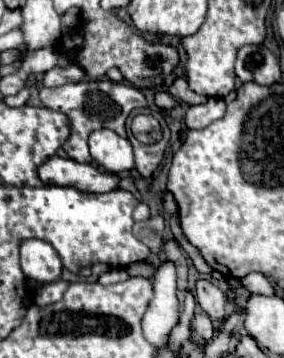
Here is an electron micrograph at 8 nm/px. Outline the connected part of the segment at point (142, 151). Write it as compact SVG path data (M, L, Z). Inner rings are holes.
M141 108L133 110L131 112L131 116L128 116L126 120L126 130L127 140L129 140L129 142L131 142L131 146L133 146L134 167L139 170L139 174L141 174L141 176L151 176L151 174L153 174L153 170L158 168L161 164L163 150L166 149L170 140L170 129L160 113L155 112L150 108ZM135 114L151 114L159 120L161 129L163 130L163 138L161 139L161 142L147 146L147 144L141 144L141 142L131 134L131 118L133 118Z

